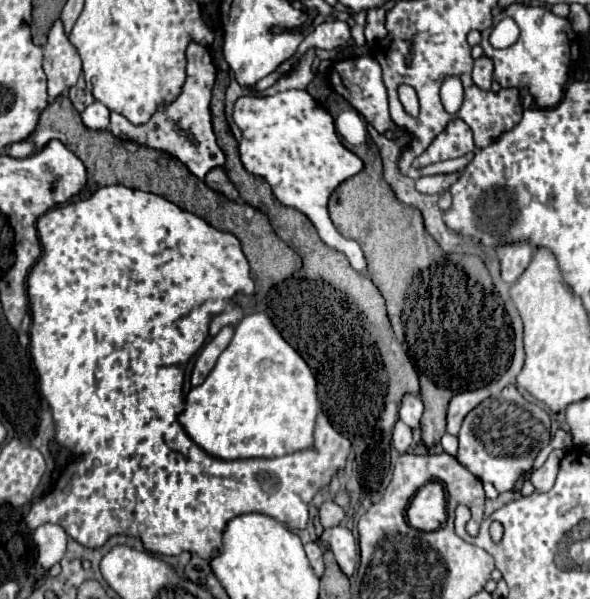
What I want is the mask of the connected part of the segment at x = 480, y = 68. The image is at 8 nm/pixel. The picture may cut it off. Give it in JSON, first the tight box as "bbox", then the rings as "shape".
{"bbox":[472,56,494,90],"shape":[[[480,56],[474,60],[474,70],[472,70],[472,80],[476,82],[476,86],[480,86],[482,90],[488,90],[492,84],[492,72],[494,66],[490,62],[490,58]]]}

